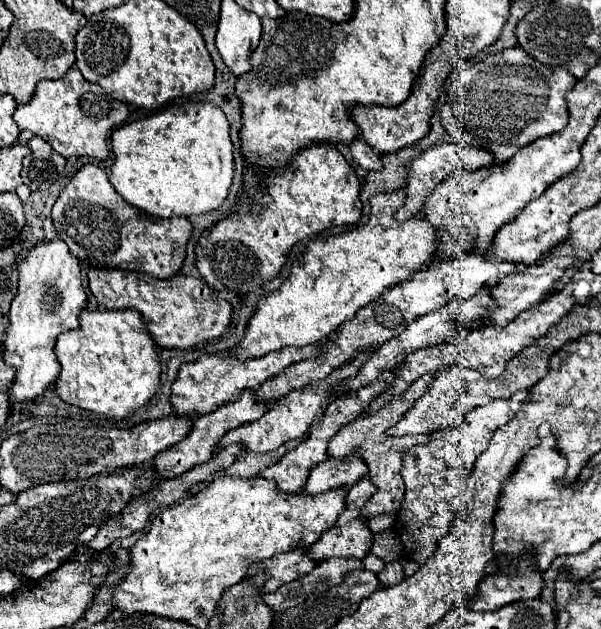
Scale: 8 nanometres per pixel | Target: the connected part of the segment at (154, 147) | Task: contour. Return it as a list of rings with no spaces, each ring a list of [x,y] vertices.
[[[184,101],[166,107],[150,117],[118,127],[110,145],[114,151],[114,165],[110,167],[110,183],[124,197],[126,203],[146,211],[152,217],[192,217],[218,209],[228,197],[228,189],[234,179],[234,167],[230,167],[230,123],[224,111],[210,101]]]

